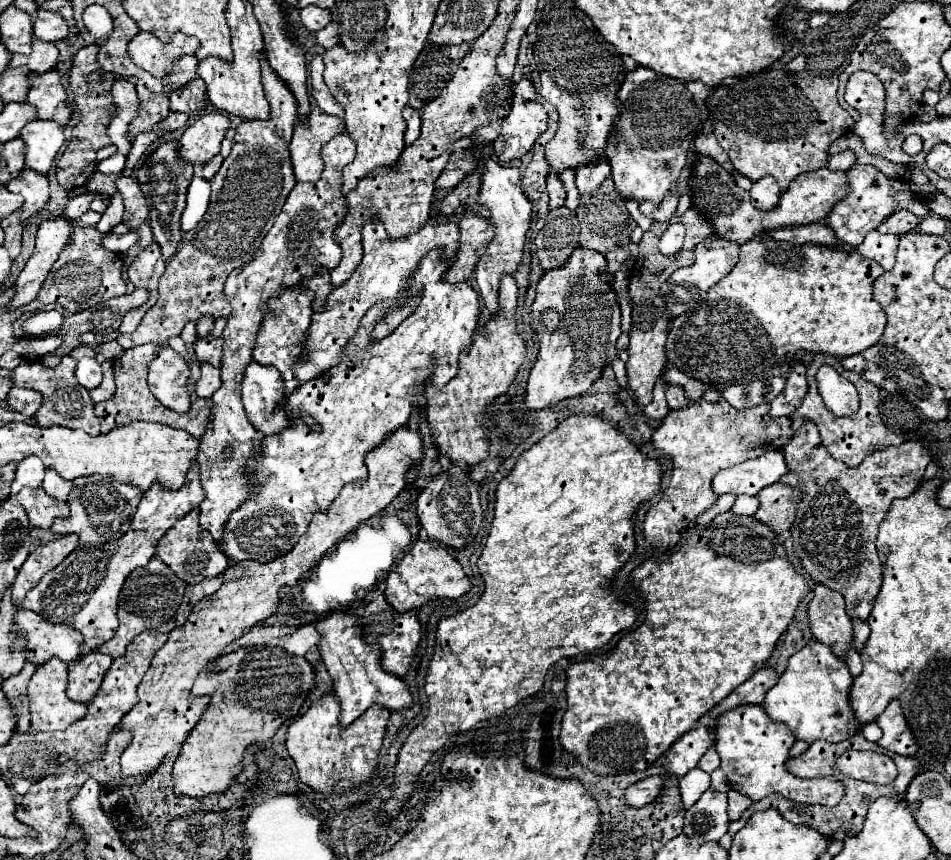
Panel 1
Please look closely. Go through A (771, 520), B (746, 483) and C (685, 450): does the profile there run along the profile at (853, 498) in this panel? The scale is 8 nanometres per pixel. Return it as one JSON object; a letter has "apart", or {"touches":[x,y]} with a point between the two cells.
{"A":{"touches":[795,500]},"B":{"touches":[785,463]},"C":{"touches":[787,440]}}

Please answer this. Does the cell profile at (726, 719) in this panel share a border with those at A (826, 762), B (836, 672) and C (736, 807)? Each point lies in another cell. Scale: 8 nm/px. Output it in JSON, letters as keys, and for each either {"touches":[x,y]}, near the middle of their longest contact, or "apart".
{"A":{"touches":[805,777]},"B":{"touches":[778,723]},"C":{"touches":[742,793]}}

